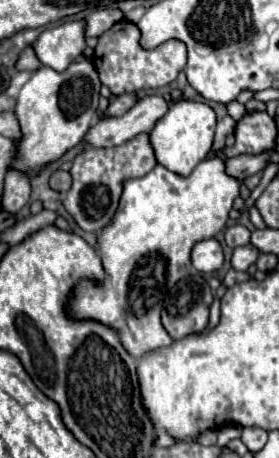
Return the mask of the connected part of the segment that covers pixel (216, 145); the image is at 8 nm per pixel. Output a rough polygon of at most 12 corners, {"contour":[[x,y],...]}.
{"contour":[[231,116],[217,124],[213,152],[225,146],[225,136],[233,130],[235,120]]}

